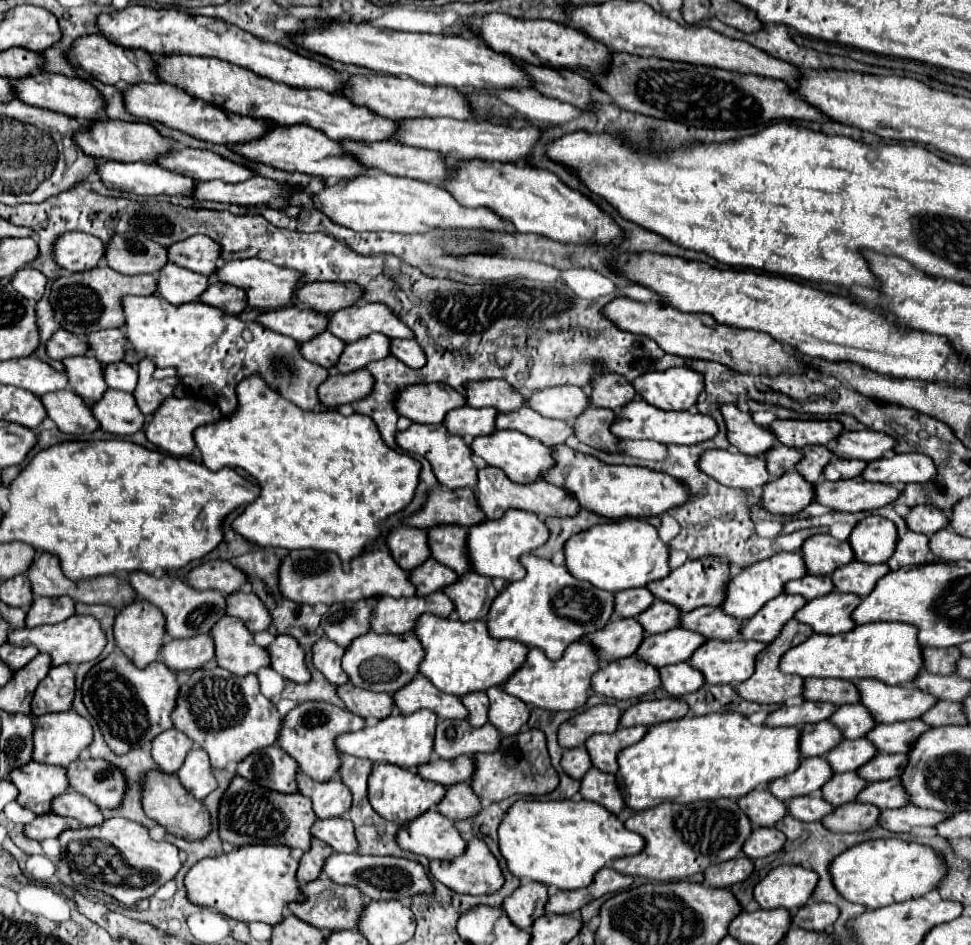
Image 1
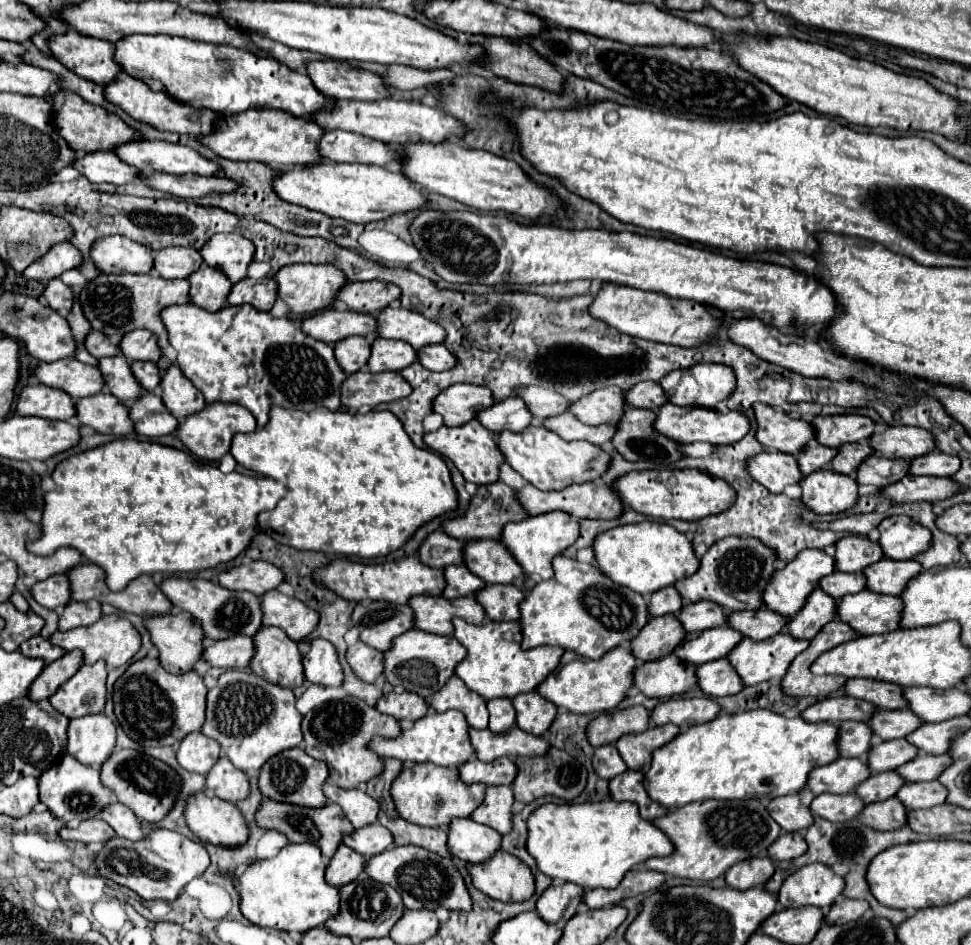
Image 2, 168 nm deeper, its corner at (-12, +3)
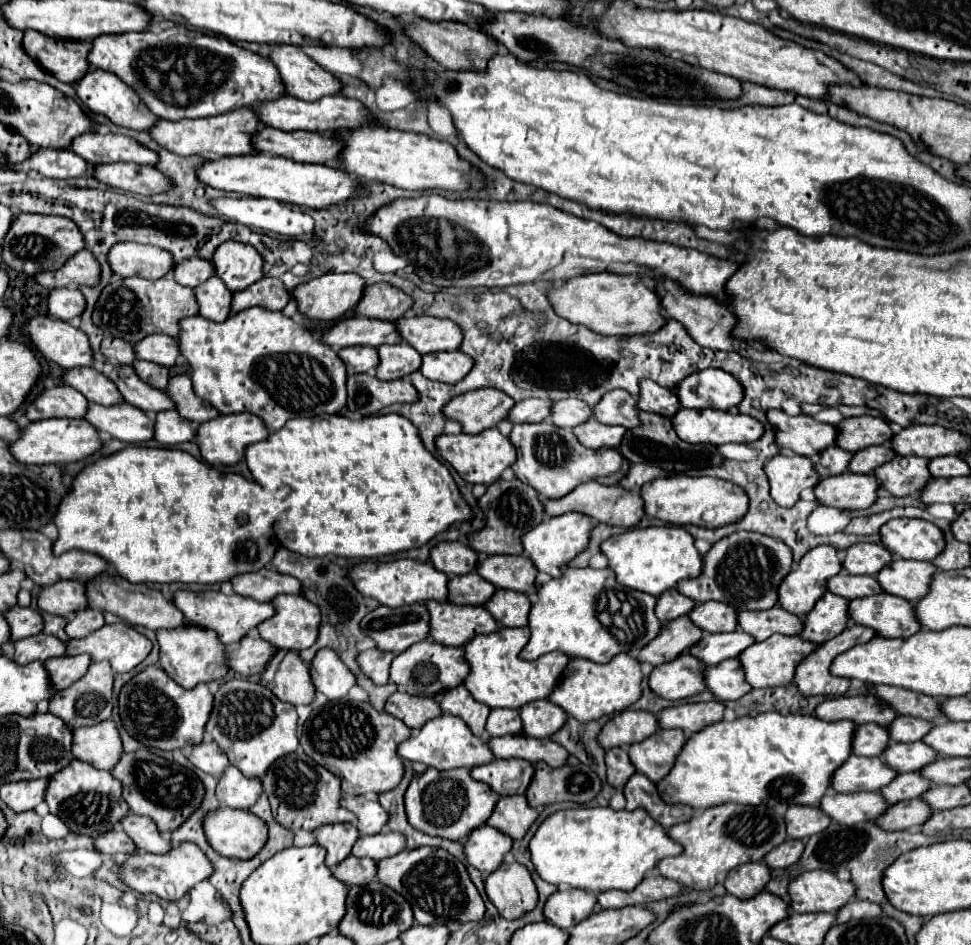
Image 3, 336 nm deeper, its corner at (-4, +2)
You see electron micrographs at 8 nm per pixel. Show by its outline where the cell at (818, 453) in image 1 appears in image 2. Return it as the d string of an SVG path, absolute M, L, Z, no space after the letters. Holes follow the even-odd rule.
M866 441L840 445L836 457L834 457L832 463L830 463L830 467L832 467L832 471L836 471L836 473L852 475L852 473L856 473L860 461L862 461L864 457L872 455L872 453L874 453L874 451L872 451L872 447L868 447Z

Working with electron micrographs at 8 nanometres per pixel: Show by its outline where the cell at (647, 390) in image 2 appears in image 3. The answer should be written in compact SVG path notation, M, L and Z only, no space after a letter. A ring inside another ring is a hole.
M644 380L644 382L640 382L640 386L642 386L640 398L638 398L640 410L664 414L668 418L672 418L672 414L676 416L676 412L680 410L680 400L672 390L662 388L652 380Z

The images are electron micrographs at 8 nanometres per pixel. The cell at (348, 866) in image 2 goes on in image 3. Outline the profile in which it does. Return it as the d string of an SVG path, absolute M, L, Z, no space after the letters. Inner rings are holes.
M348 856L340 866L334 870L334 876L340 878L348 886L366 886L376 878L378 862L372 858L358 858Z

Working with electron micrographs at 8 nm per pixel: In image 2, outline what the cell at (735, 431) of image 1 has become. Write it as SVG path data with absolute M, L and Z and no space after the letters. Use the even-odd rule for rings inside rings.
M754 403L752 409L758 425L756 439L768 449L796 455L814 437L810 423L790 419L780 409L772 409L770 405L764 403Z

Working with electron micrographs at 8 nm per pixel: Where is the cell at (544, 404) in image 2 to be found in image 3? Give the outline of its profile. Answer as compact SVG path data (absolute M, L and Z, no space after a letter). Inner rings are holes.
M568 398L568 400L560 400L556 402L556 406L552 408L552 424L560 426L560 428L574 428L578 424L584 424L592 418L592 408L578 398Z

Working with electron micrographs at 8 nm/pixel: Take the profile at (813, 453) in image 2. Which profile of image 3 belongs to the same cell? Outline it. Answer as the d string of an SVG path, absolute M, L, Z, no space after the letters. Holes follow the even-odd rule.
M836 444L830 446L828 450L824 450L820 454L820 460L816 462L816 470L820 474L820 478L828 478L828 476L836 476L848 470L848 464L852 460L852 452L838 448Z

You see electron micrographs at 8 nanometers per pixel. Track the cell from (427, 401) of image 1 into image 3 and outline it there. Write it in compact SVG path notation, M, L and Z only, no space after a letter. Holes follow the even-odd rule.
M484 388L454 398L444 408L444 414L450 420L462 422L466 434L480 434L488 428L496 428L502 420L506 420L514 404L516 402L508 394L496 388Z

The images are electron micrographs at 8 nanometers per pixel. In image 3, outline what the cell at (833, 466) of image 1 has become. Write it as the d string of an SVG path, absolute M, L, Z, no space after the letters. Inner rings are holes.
M896 456L874 474L880 478L882 490L892 496L918 496L920 490L932 480L928 462L928 458L920 456Z

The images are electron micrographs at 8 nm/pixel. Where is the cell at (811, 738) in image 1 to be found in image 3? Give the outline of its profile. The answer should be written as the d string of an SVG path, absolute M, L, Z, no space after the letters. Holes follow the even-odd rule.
M868 722L858 726L852 742L852 752L856 756L880 756L890 742L890 734L886 726Z

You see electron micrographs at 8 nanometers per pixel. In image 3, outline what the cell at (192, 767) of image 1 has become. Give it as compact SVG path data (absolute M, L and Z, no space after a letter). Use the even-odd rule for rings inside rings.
M230 766L216 788L216 796L220 806L250 810L262 794L262 780L260 778L246 778L240 770Z

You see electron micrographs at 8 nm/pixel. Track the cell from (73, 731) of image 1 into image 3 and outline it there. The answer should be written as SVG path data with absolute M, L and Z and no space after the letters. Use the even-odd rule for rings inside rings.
M114 720L74 730L72 752L78 760L84 760L98 770L112 770L124 754Z

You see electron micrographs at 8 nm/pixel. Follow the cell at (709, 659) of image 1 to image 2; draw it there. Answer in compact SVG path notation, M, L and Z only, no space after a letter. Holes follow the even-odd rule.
M778 633L764 641L744 637L726 659L732 663L744 685L756 685L760 681L784 677L792 657L802 653L806 647L808 641L788 637L788 633Z

